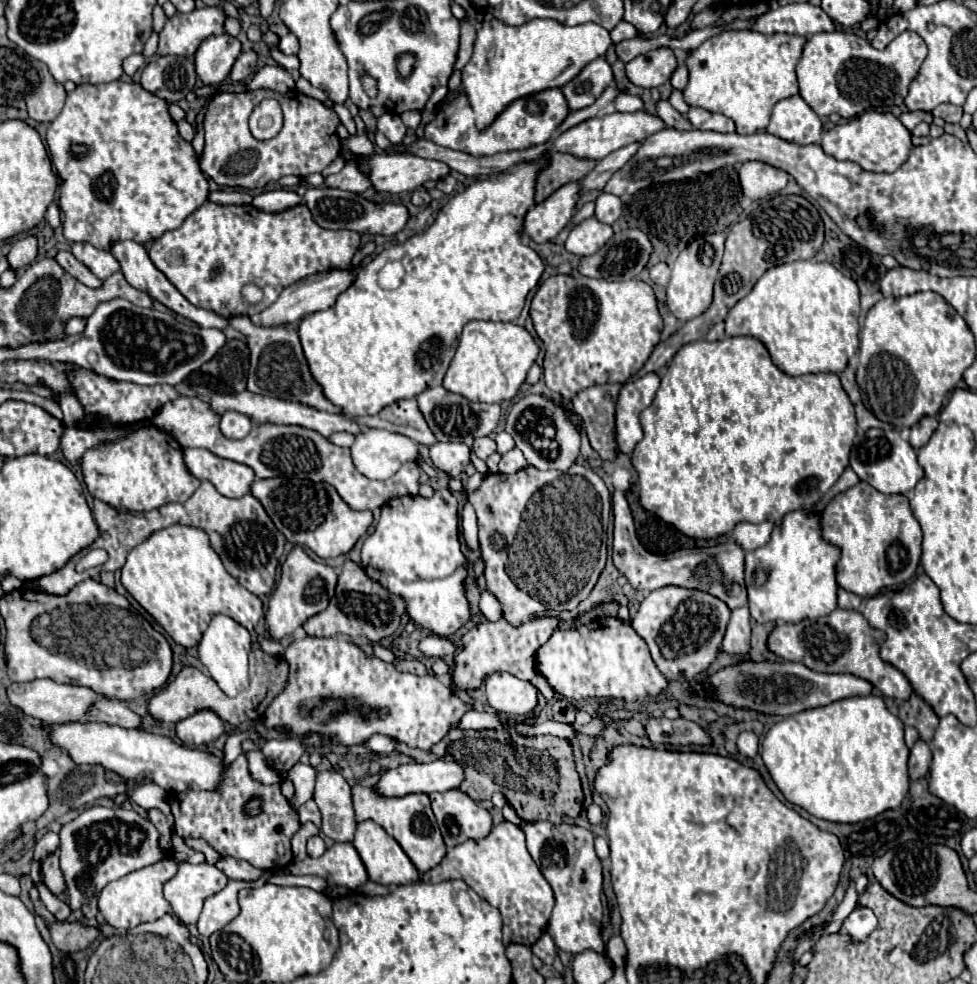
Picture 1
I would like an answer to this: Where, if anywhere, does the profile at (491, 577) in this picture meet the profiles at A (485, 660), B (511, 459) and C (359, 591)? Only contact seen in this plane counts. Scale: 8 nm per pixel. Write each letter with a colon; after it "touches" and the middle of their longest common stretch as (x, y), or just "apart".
A: touches (515, 625)
B: touches (512, 473)
C: apart

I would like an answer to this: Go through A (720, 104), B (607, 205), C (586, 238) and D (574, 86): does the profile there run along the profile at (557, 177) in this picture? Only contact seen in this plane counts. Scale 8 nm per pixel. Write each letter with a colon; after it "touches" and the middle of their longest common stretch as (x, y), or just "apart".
A: apart
B: apart
C: apart
D: apart

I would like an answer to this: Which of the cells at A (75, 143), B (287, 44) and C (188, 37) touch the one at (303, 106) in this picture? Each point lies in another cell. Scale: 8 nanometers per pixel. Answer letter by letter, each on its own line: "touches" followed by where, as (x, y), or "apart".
A: touches (200, 166)
B: apart
C: apart

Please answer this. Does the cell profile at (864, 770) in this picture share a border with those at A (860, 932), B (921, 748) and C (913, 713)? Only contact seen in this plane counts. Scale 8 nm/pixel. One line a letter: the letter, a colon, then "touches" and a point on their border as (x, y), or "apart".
A: apart
B: touches (907, 765)
C: touches (900, 721)

